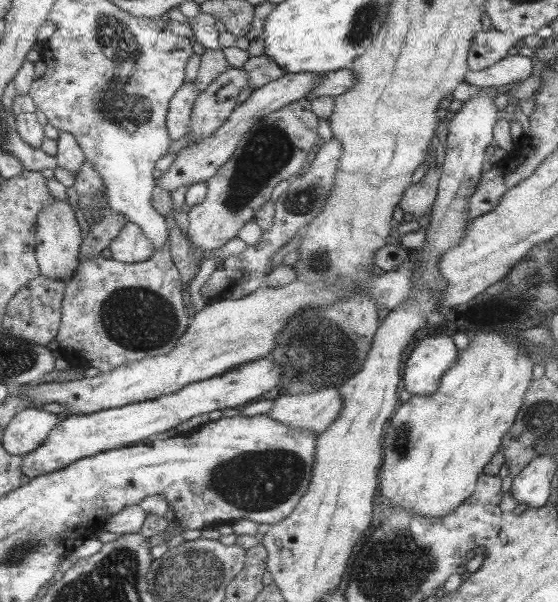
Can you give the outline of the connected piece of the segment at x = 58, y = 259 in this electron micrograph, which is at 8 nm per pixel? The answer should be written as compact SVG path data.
M53 199L51 205L45 205L38 216L37 225L37 260L41 274L45 277L67 281L74 277L79 267L79 247L81 246L81 227L75 221L73 209L61 201Z

